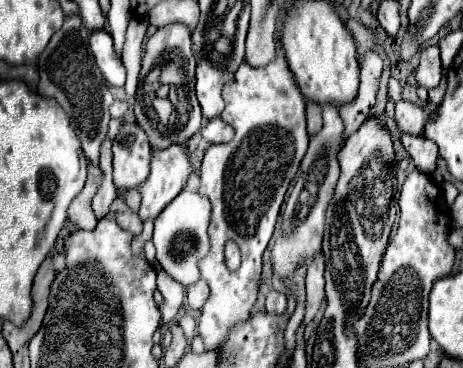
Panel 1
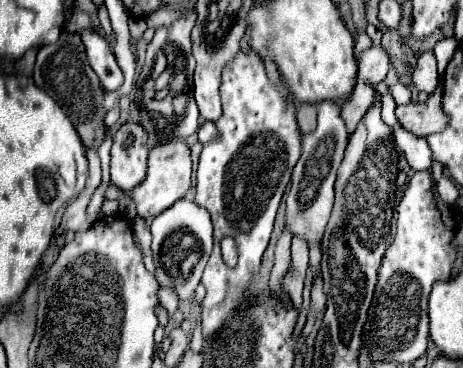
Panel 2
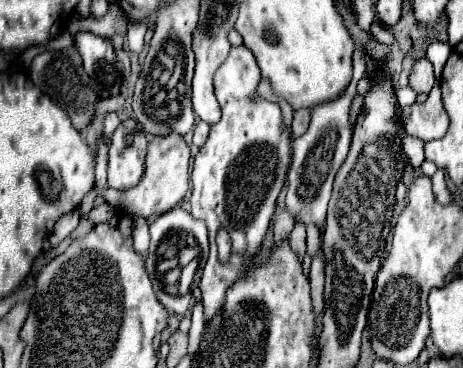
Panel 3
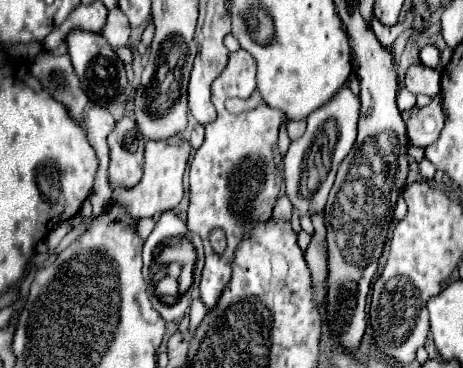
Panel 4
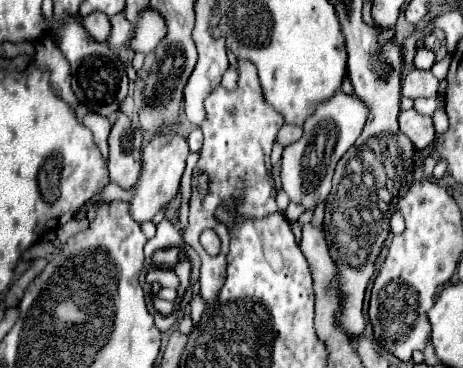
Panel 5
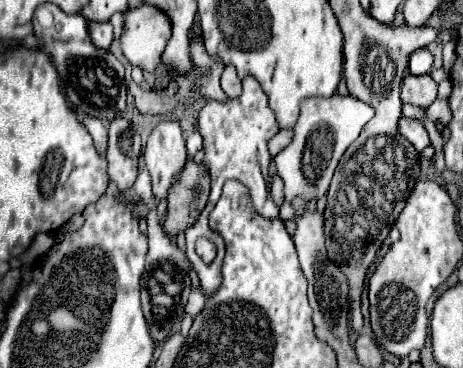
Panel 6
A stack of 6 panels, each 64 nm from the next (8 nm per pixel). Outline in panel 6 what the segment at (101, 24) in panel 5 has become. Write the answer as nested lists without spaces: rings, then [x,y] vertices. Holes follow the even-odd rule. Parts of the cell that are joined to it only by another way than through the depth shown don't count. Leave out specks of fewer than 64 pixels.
[[[104,22],[104,24],[90,24],[88,28],[90,28],[90,38],[92,38],[94,46],[102,48],[102,50],[108,50],[112,40],[114,40],[112,26],[108,22]]]

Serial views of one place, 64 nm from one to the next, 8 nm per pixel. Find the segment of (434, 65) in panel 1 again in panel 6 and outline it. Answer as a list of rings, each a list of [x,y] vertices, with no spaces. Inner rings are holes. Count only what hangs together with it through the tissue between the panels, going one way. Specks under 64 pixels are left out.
[[[408,74],[402,82],[402,102],[404,104],[414,104],[422,110],[426,110],[438,94],[438,84],[428,76],[412,76]]]

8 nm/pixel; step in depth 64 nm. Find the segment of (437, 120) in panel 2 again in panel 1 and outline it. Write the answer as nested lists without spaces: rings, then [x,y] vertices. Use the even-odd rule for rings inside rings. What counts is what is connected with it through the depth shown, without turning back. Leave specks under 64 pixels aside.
[[[398,102],[396,104],[396,122],[398,122],[398,130],[412,134],[412,136],[422,136],[428,122],[436,116],[438,104],[428,102],[426,106],[416,106],[412,102]]]

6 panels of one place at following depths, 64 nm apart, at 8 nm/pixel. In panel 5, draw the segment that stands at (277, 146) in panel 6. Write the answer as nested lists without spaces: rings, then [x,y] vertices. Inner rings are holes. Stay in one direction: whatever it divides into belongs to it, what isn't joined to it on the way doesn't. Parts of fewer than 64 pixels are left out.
[[[284,124],[276,136],[276,142],[282,144],[282,146],[288,146],[292,142],[296,142],[300,138],[300,126],[290,126],[290,124]]]

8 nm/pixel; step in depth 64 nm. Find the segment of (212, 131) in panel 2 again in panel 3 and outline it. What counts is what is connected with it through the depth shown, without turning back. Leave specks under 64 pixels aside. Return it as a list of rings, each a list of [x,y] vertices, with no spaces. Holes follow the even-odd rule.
[[[198,122],[196,128],[194,128],[194,132],[192,132],[192,142],[194,142],[196,146],[202,146],[202,144],[206,142],[206,138],[208,138],[208,130],[210,130],[210,124]]]

